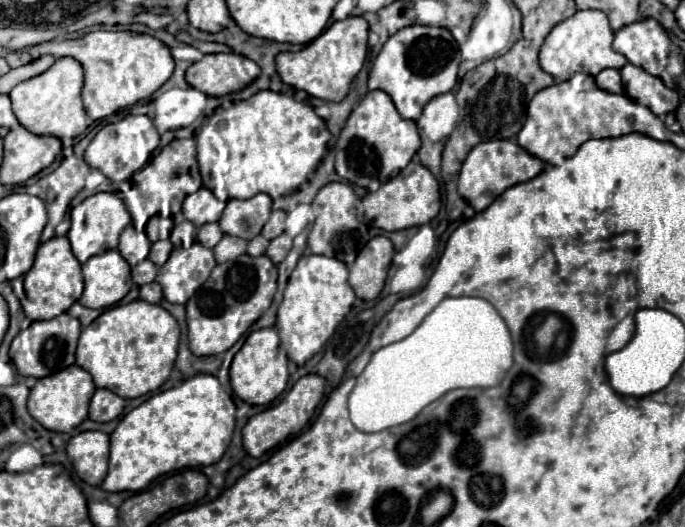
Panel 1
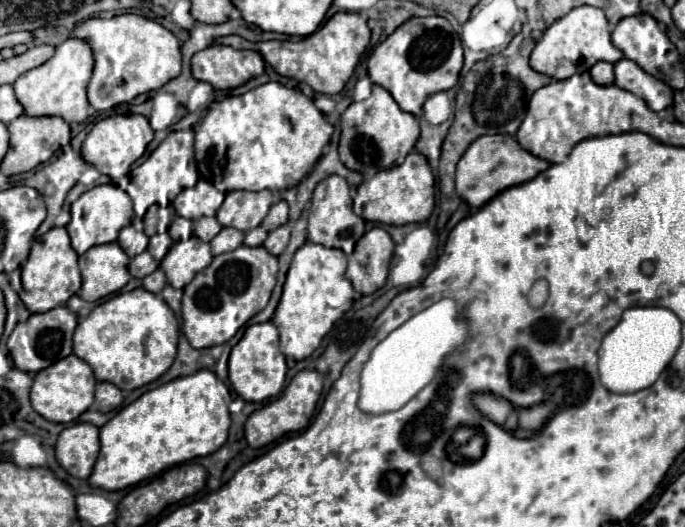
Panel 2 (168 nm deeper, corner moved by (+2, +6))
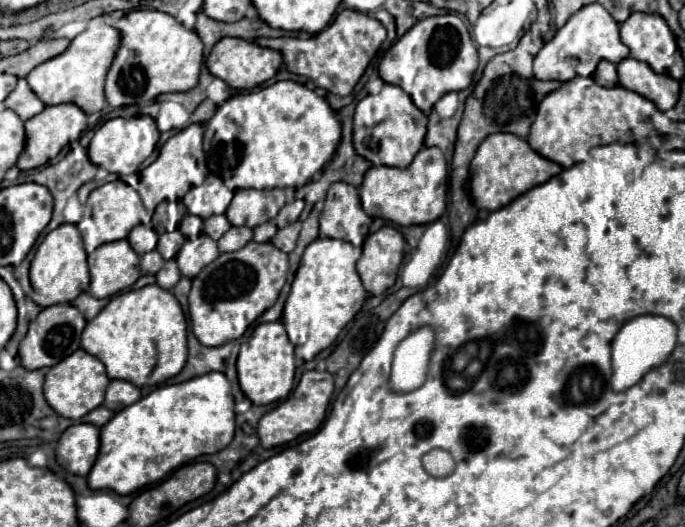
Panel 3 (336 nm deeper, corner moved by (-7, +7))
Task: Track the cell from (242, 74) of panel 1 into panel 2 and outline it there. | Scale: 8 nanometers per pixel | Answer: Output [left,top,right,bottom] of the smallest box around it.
[191,44,265,90]

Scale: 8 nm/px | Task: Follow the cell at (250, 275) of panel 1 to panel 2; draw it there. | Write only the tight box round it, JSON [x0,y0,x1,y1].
[183,246,277,348]

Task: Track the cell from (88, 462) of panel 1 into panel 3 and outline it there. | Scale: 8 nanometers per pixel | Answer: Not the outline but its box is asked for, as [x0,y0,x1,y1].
[56,423,100,477]

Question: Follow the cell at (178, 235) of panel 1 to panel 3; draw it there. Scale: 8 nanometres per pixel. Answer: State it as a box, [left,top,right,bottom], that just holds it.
[180,215,202,239]

